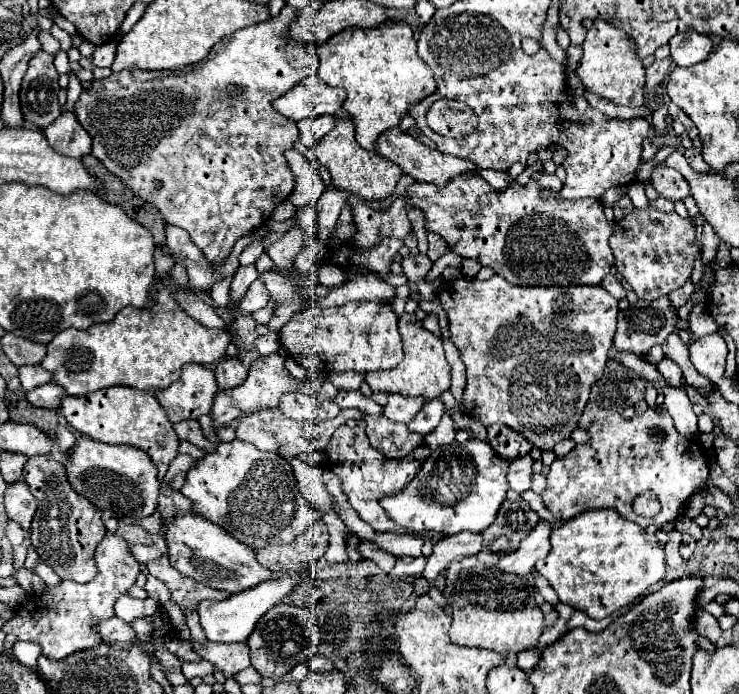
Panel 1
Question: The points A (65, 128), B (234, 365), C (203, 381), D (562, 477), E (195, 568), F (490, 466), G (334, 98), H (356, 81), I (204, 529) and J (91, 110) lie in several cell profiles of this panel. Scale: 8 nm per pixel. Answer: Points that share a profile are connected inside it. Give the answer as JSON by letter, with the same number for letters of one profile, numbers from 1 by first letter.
{"A":1,"B":2,"C":3,"D":4,"E":5,"F":6,"G":7,"H":8,"I":5,"J":9}

